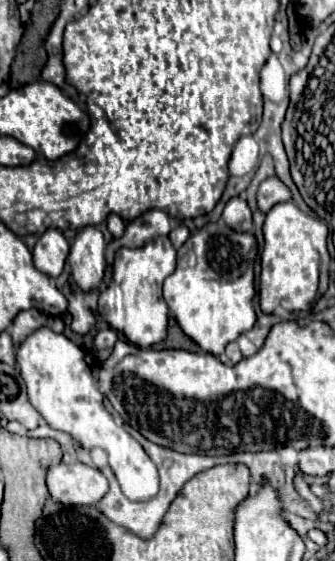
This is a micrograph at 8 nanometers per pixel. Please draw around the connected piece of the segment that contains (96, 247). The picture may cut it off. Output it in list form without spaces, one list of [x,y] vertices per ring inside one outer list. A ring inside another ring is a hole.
[[[95,226],[79,230],[71,244],[69,264],[73,270],[75,284],[81,290],[93,290],[99,286],[105,274],[105,238]]]

